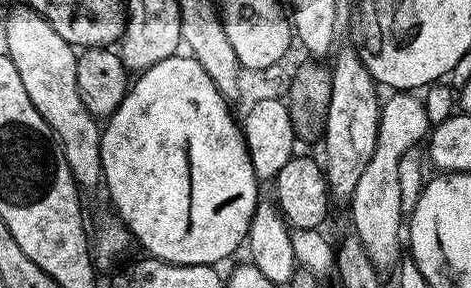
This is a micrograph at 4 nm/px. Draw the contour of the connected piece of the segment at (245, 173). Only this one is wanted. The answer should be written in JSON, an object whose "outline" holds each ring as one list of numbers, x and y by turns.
{"outline":[[176,55,169,59,161,59,153,67,144,73,138,74,134,78,133,84,128,88,127,94,123,96,122,103,115,108,114,113,106,118,101,132,101,159,103,160,103,181,107,193,111,196,111,201,115,204,118,220,131,232,132,237,137,242,138,248,144,250,144,254,153,256,158,261,168,261,174,265,210,265,218,266,218,261,223,261,226,257,231,257,248,240,250,223,253,219,255,208,261,198,261,182,254,173,253,163,250,161,250,153,247,150,247,143,244,137,244,130,240,122,235,122,235,117,231,114,232,106,217,91,213,79,205,75,205,67,197,63,197,59,190,55]]}

